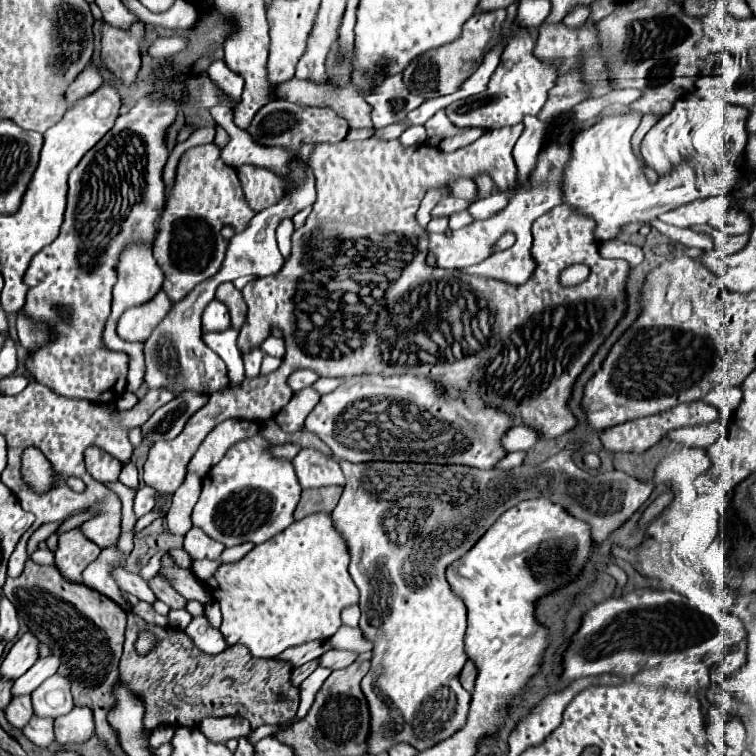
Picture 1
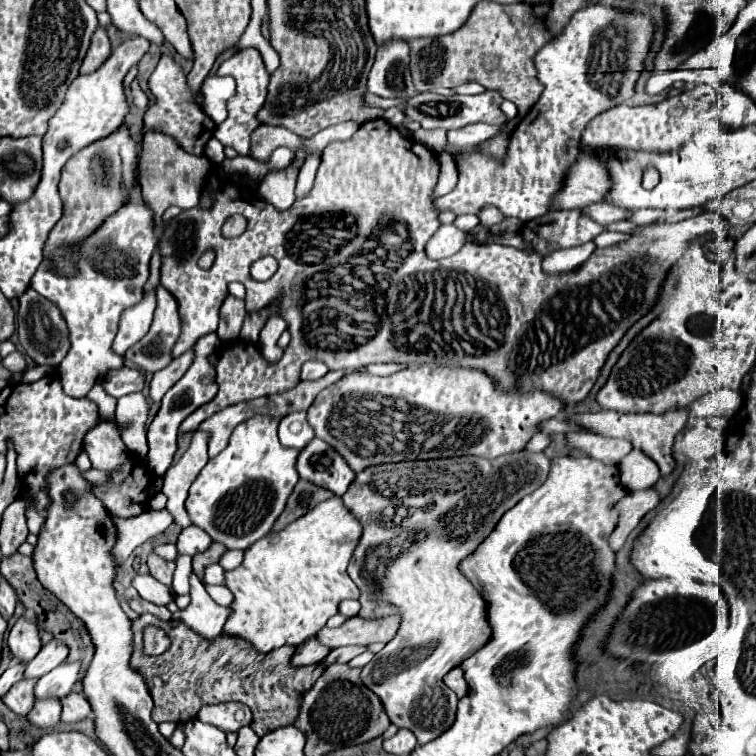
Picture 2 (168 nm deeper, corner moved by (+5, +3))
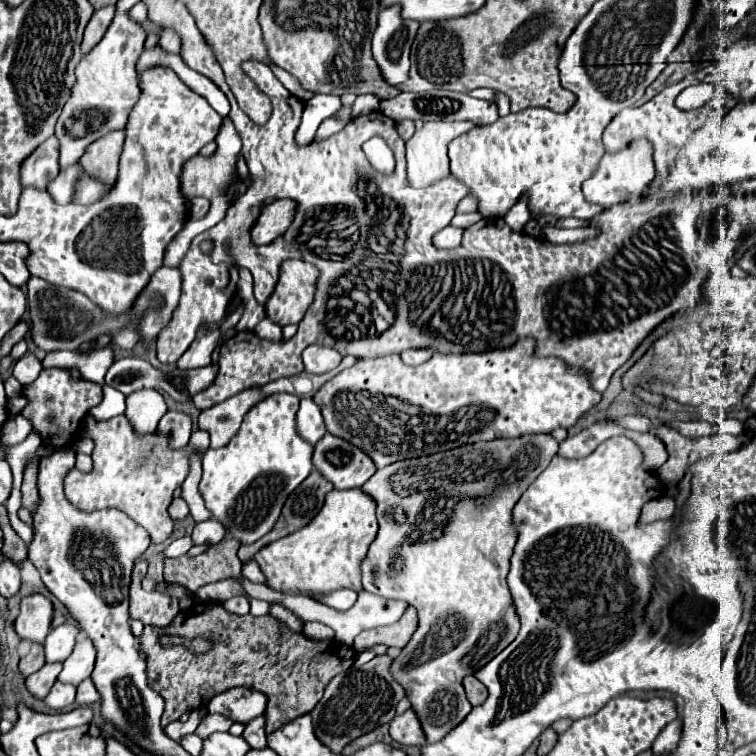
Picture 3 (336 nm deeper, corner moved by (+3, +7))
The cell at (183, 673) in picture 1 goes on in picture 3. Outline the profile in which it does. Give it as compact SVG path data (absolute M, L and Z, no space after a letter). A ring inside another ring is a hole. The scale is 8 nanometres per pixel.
M198 602L186 610L180 610L166 632L144 626L140 646L148 656L146 670L150 688L156 690L166 702L162 728L174 720L180 720L182 714L206 706L216 694L234 686L246 686L268 696L266 732L270 734L286 722L314 710L314 706L322 700L322 690L328 686L330 678L348 670L356 660L354 648L334 638L312 640L304 634L290 634L290 630L282 630L282 622L270 616L252 618L250 614L230 614L220 602ZM164 634L186 638L204 636L210 638L214 646L208 654L194 656L184 646L162 646L160 638Z

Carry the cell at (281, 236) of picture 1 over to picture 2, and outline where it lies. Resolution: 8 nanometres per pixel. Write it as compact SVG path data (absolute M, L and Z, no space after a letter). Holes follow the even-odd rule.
M272 172L262 178L258 192L268 204L284 212L294 204L294 186L296 186L296 174Z

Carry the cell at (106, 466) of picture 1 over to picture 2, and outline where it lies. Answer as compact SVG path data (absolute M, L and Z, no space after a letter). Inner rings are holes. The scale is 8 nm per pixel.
M100 422L94 430L90 430L84 438L84 450L90 456L92 468L98 470L118 470L112 474L112 480L102 486L102 488L94 488L94 494L104 502L104 506L122 518L128 516L138 516L144 512L144 508L148 508L148 486L152 482L152 474L148 472L148 468L144 466L144 462L136 456L132 456L128 452L128 448L124 446L118 430L110 424L110 422Z

